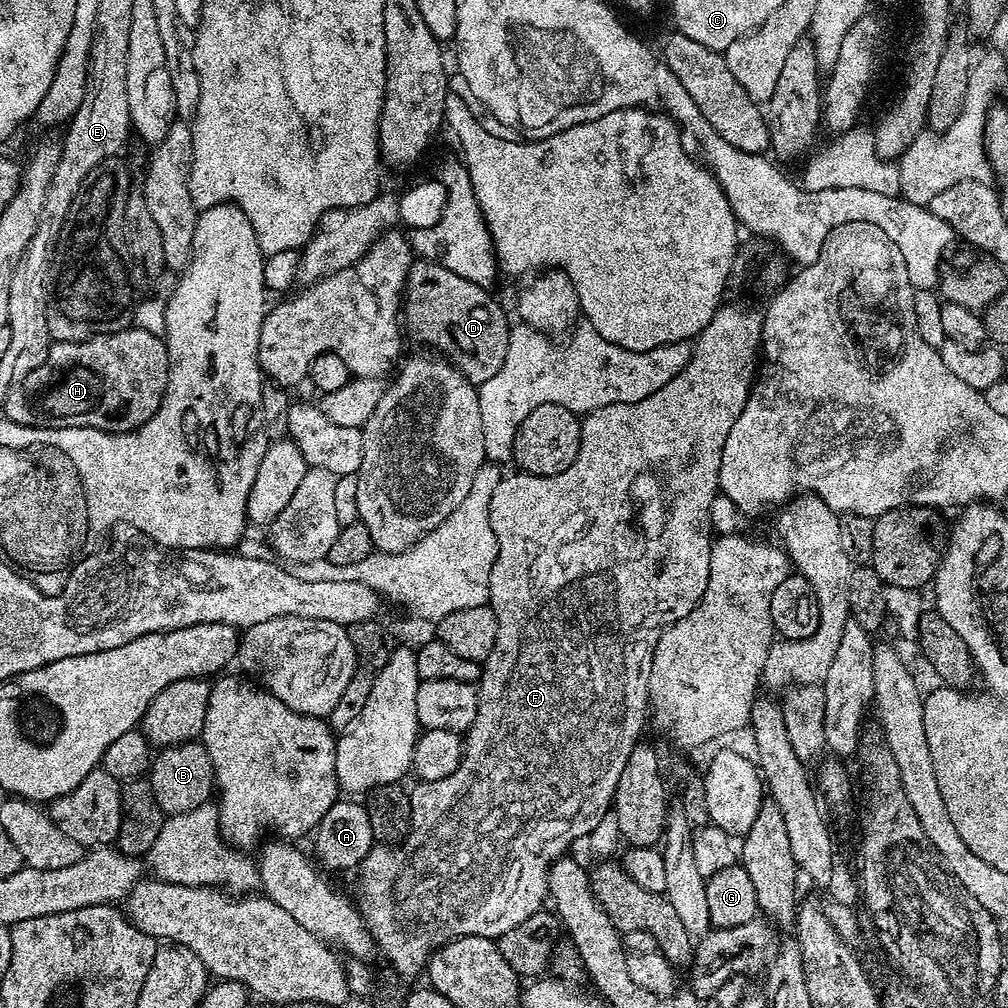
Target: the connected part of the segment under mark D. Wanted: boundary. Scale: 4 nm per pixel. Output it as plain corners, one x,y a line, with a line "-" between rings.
413,259
408,271
408,281
404,284
402,297
402,324
416,340
425,340
432,348
437,348
439,355
453,364
470,383
477,386
486,383
498,370
502,370
502,362
506,362
508,349
508,333
510,323
504,308
488,293
483,284
475,284
466,278
458,278
454,270
446,270
432,260

